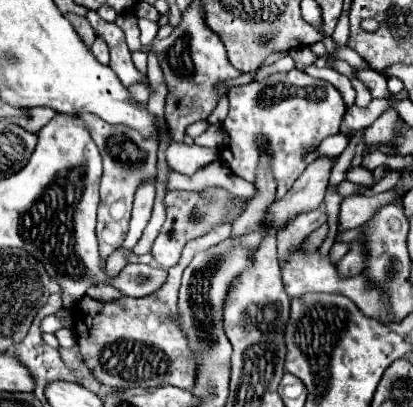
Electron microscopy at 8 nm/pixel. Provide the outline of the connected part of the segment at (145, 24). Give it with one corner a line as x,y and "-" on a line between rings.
138,18
138,28
142,32
140,40
142,40
142,46
146,46
158,32
158,24
156,22
150,22
150,20
144,20
144,18

